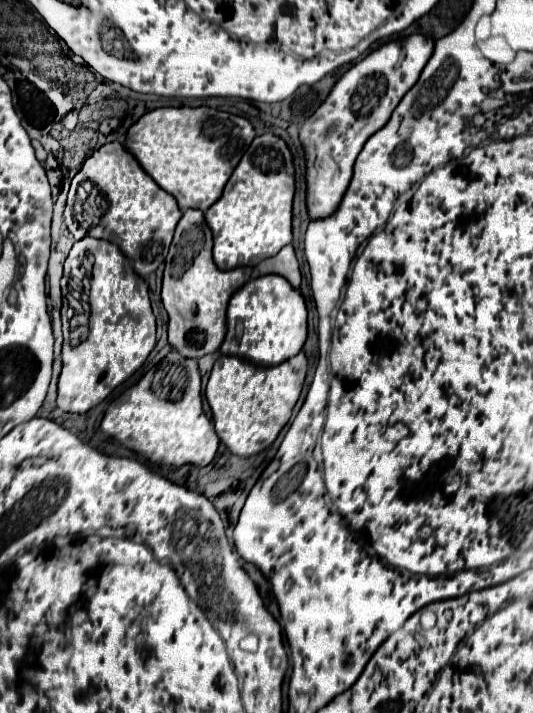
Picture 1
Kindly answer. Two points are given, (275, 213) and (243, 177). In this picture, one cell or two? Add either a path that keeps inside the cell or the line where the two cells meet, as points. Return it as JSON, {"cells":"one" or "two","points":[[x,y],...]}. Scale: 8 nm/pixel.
{"cells":"one","points":[[270,205],[257,180]]}

